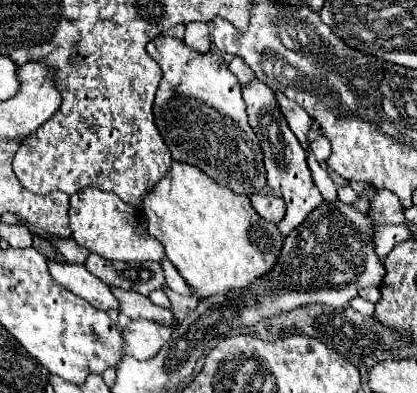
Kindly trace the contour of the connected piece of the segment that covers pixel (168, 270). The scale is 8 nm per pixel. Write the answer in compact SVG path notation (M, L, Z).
M165 258L163 262L161 262L161 266L163 266L163 274L165 274L165 284L173 290L173 292L179 292L179 294L193 294L191 292L191 288L187 286L187 282L183 282L183 276L175 270L175 266Z

